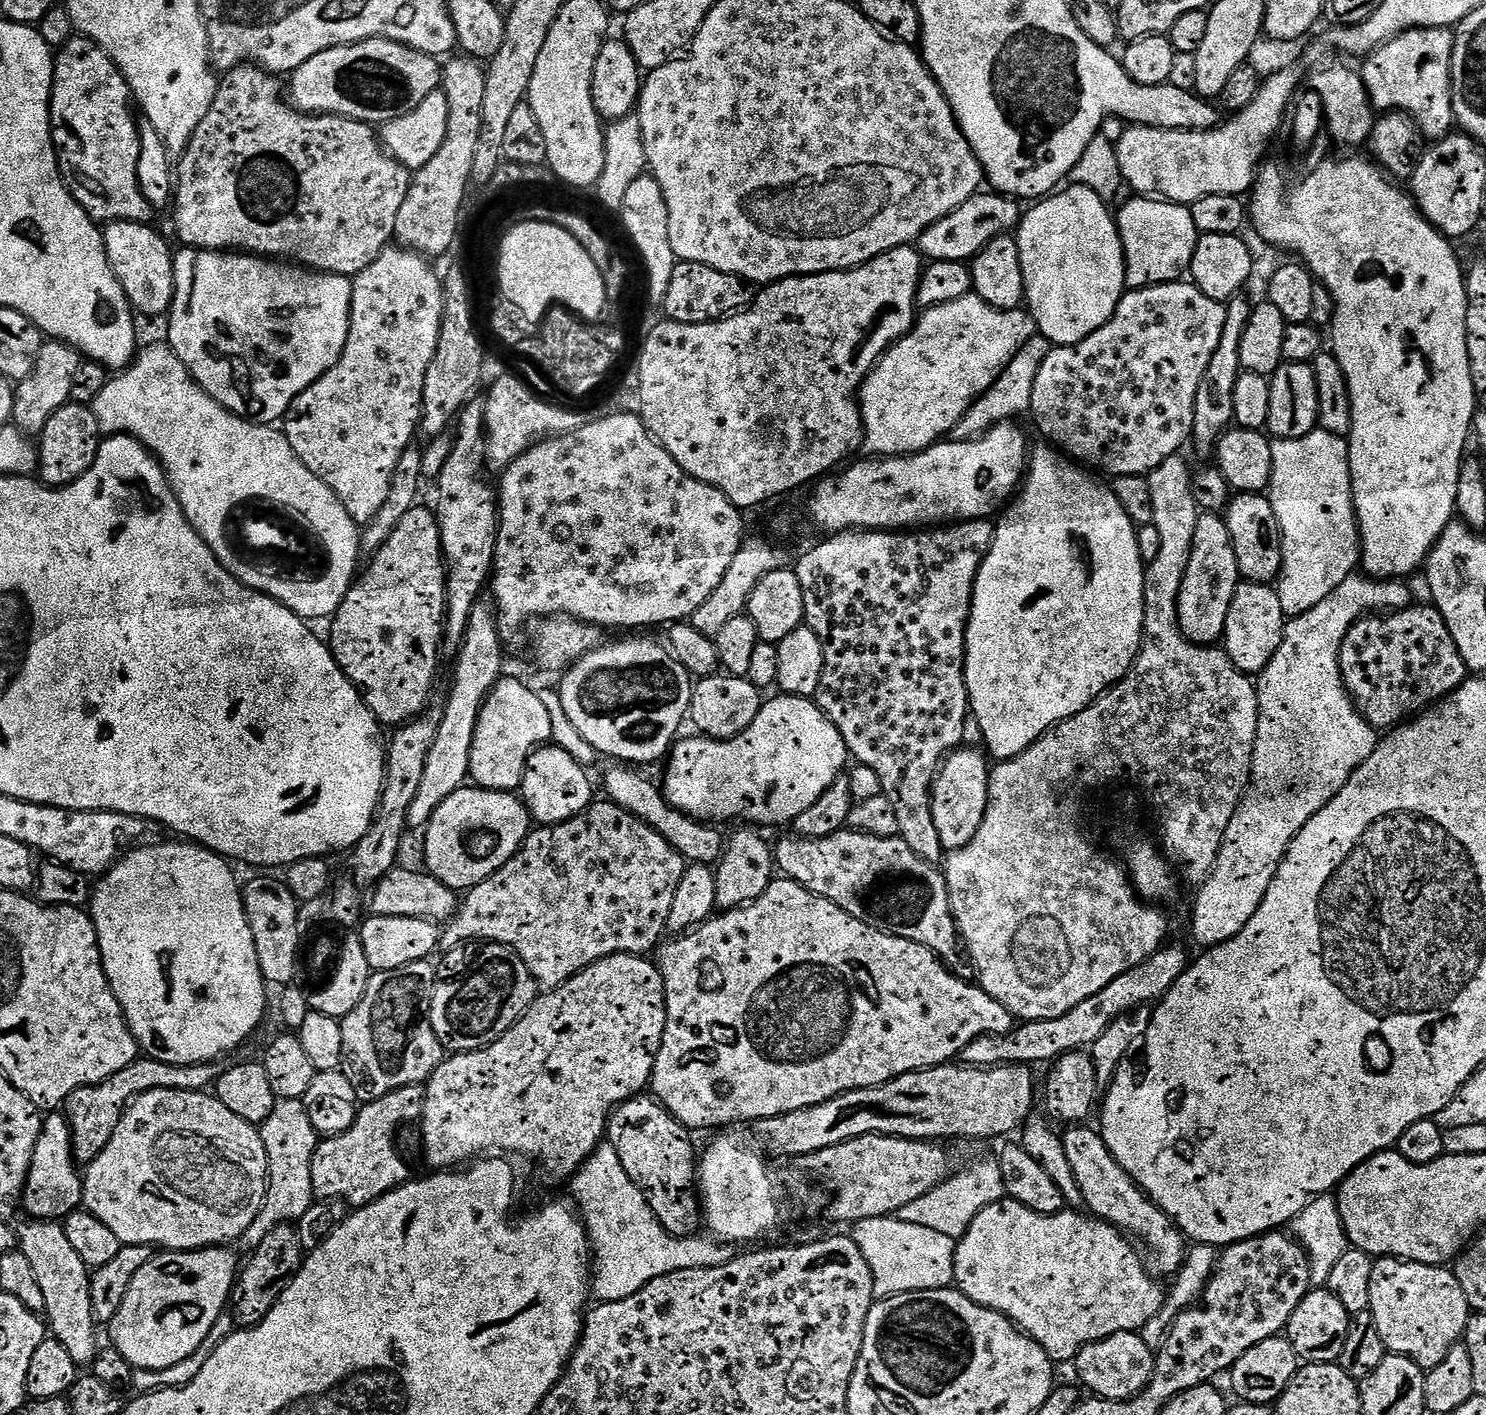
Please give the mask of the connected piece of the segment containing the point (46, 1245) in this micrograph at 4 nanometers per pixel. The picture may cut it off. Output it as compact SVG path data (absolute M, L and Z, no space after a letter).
M31 1218L25 1221L25 1224L15 1225L18 1250L26 1254L34 1270L34 1278L38 1278L47 1327L54 1339L66 1346L66 1351L77 1366L91 1365L98 1355L98 1321L92 1309L92 1278L88 1264L82 1262L82 1258L78 1258L78 1250L70 1246L70 1238L66 1238L63 1223Z

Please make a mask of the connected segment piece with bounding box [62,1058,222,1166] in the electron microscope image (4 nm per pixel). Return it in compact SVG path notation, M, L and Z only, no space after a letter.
M137 1058L126 1070L118 1070L110 1078L97 1084L82 1086L74 1090L64 1099L62 1115L68 1120L72 1135L72 1156L77 1165L87 1166L106 1150L110 1138L114 1138L114 1130L126 1109L135 1101L137 1096L150 1090L186 1090L187 1092L202 1092L211 1089L222 1068L219 1063L210 1064L171 1064L158 1062L151 1058Z

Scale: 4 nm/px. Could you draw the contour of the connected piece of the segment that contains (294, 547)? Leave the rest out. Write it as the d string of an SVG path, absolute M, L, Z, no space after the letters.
M160 342L160 344L148 344L145 348L143 345L137 351L135 360L109 379L108 385L102 389L102 394L98 394L98 398L90 407L92 413L98 418L101 433L133 436L135 440L145 444L149 452L160 461L160 465L168 473L169 481L174 482L176 497L190 526L194 526L194 530L203 538L206 546L210 546L210 550L220 559L220 563L230 575L238 578L248 588L265 592L267 596L274 598L279 604L284 604L293 614L301 616L306 622L324 619L327 621L335 616L338 606L344 601L346 594L357 579L358 569L361 567L360 559L362 559L361 525L356 524L354 518L350 518L350 514L346 514L346 506L342 506L338 494L334 494L334 490L330 490L330 486L326 486L326 482L322 482L322 478L318 478L314 474L310 474L310 470L306 470L302 458L298 458L298 454L294 454L294 446L290 446L288 437L279 427L271 424L257 424L243 415L235 416L230 409L223 408L220 404L223 403L217 397L202 390L202 386L192 377L190 370L182 362L182 358L178 358L178 354L174 354L172 347L166 342Z

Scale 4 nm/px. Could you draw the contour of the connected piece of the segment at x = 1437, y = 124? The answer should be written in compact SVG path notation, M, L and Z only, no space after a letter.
M1411 28L1368 53L1362 75L1377 113L1405 112L1419 126L1425 141L1445 140L1456 124L1452 101L1452 47L1456 37L1452 28Z

